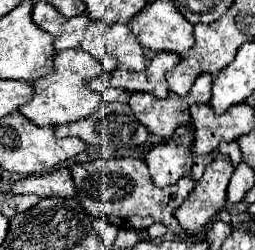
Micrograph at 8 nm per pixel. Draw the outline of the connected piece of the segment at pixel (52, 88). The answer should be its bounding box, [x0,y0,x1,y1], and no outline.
[19,51,105,127]

